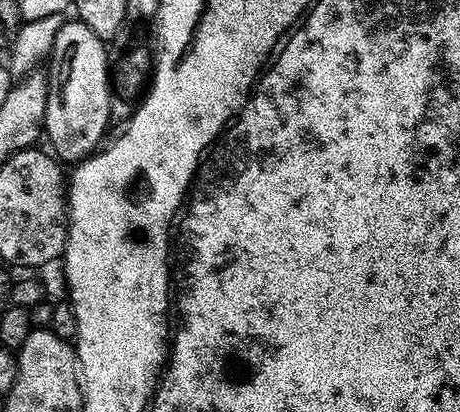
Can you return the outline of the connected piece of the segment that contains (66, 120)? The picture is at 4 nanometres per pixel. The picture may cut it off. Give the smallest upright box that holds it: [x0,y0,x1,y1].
[43,18,111,162]

